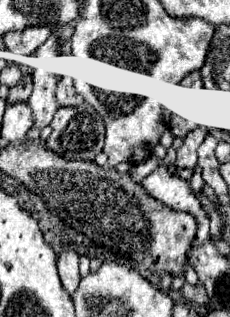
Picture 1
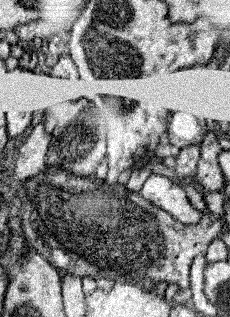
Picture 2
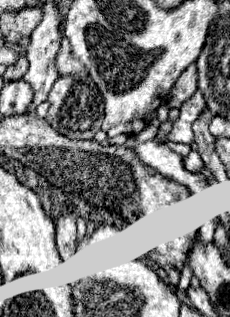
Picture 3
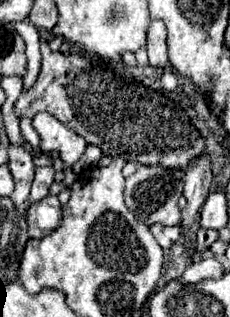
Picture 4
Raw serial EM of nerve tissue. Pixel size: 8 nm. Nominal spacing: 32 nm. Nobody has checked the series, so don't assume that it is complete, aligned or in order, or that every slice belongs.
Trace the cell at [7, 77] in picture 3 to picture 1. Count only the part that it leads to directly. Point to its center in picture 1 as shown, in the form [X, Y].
[23, 92]

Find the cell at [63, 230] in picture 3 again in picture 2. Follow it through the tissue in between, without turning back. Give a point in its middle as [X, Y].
[74, 300]

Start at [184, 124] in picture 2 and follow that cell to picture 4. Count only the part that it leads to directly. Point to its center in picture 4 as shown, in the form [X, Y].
[48, 215]

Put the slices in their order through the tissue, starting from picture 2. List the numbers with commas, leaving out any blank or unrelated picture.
2, 4, 1, 3

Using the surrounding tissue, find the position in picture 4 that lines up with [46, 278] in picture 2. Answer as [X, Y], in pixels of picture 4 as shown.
[182, 52]

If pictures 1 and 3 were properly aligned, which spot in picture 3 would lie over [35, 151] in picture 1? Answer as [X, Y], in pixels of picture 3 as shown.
[32, 127]

